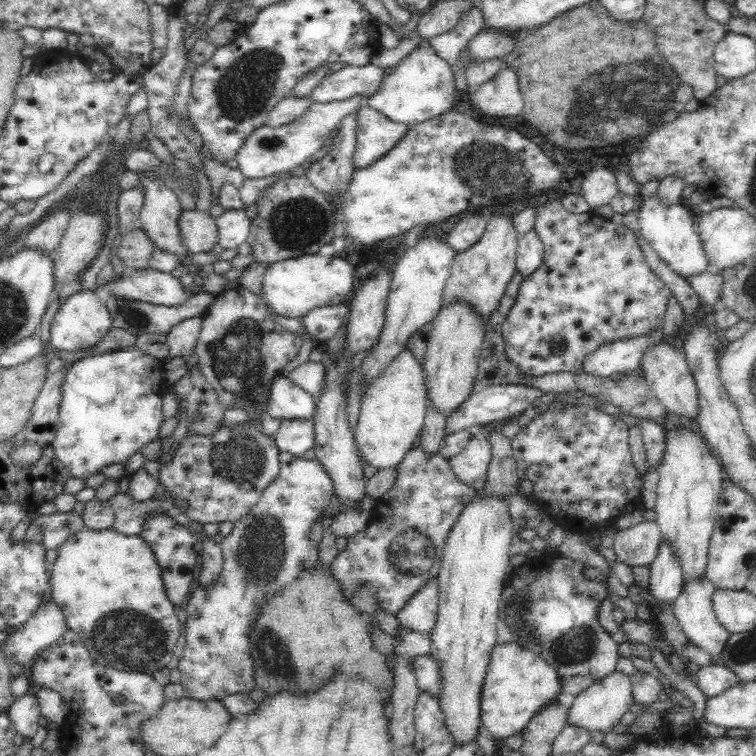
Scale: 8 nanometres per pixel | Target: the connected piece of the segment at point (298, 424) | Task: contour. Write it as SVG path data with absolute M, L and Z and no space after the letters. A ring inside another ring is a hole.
M292 418L281 420L274 436L280 451L290 452L294 457L302 457L304 452L313 448L313 421L306 418Z

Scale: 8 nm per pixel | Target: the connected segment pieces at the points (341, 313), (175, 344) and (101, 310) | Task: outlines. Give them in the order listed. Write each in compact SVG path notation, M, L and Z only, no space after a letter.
M348 304L321 306L308 311L302 317L303 328L310 340L323 346L336 334L347 314Z
M193 316L185 318L182 322L173 326L166 333L170 356L187 356L190 351L195 350L198 341L202 317Z
M82 290L67 296L61 302L60 307L55 313L48 326L50 334L50 344L56 348L57 352L66 351L76 353L93 348L100 341L106 332L112 328L111 316L106 307L102 304L101 294L94 290Z

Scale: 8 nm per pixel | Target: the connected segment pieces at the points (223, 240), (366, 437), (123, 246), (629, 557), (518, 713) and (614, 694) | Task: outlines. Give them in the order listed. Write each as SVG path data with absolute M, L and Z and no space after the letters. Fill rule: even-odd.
M226 209L215 218L218 246L234 250L240 244L244 244L249 233L250 221L244 209Z
M404 350L372 380L368 387L363 390L363 397L360 402L360 414L358 421L353 430L359 455L366 464L374 466L378 471L395 467L404 455L414 446L417 445L419 433L421 432L426 414L426 396L425 396L425 374L422 367L418 365L418 360Z
M139 225L121 239L116 254L127 270L146 269L154 247L154 241L150 240L150 235Z
M642 520L634 526L616 529L613 545L616 561L636 565L651 564L662 538L656 521Z
M514 641L495 643L492 647L480 691L480 718L484 728L495 738L506 738L523 730L535 712L548 701L558 699L559 680L556 670L532 649L520 647Z
M616 670L608 676L604 676L603 679L596 680L594 684L574 697L571 707L568 709L565 724L574 728L583 728L589 732L608 734L614 730L616 724L620 724L622 716L630 710L630 706L634 703L632 679Z

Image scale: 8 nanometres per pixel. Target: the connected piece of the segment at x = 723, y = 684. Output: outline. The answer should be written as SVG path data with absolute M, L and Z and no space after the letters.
M721 664L700 667L697 677L698 680L695 685L707 698L718 696L731 686L739 683L737 676Z

